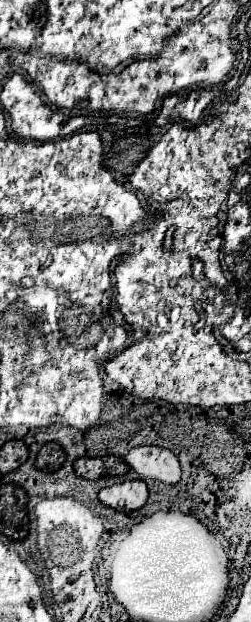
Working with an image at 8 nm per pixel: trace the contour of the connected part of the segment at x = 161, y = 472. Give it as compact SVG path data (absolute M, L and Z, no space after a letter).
M137 446L123 458L125 464L143 480L159 480L165 484L177 484L181 478L181 466L171 450L159 446Z

